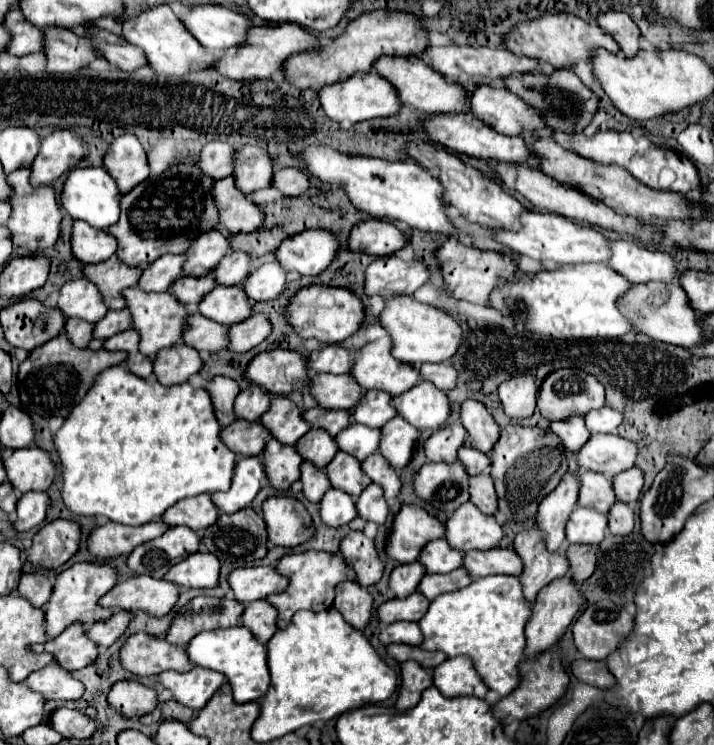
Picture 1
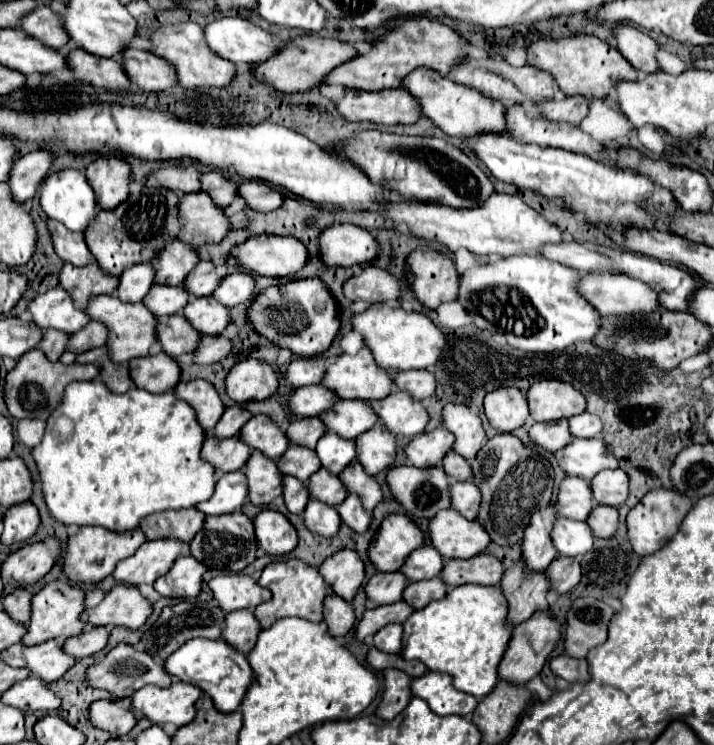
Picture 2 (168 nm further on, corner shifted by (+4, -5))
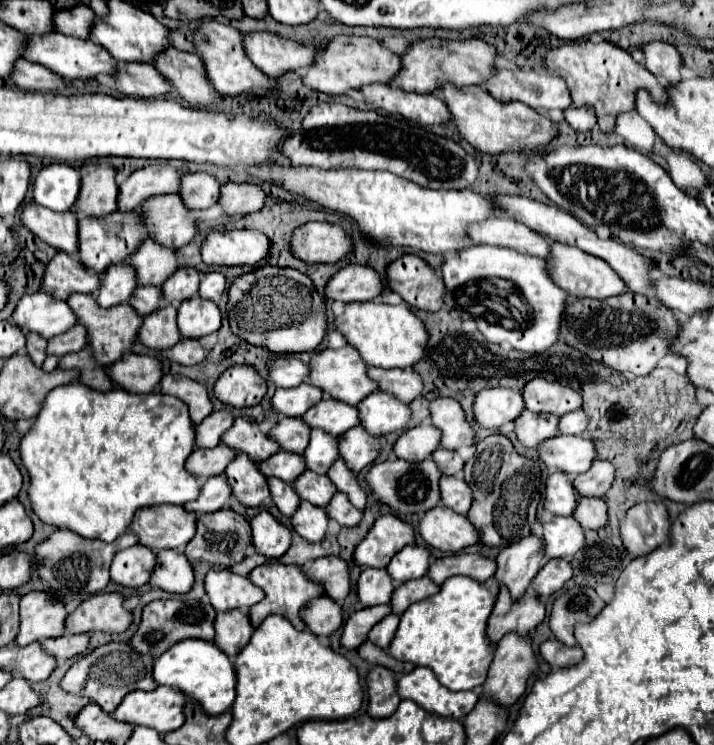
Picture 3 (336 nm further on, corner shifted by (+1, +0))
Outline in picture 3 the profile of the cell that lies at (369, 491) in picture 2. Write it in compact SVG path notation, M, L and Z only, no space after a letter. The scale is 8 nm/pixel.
M337 459L333 465L331 465L331 471L327 471L327 477L331 479L331 483L341 491L345 493L351 503L355 507L359 507L361 511L365 509L367 505L367 491L359 485L357 477L353 475L353 471L347 467L347 463L343 459Z

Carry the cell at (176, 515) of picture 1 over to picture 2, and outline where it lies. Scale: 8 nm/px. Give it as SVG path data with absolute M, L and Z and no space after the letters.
M196 508L156 512L140 522L140 530L148 540L176 538L180 542L190 542L196 536L196 532L202 528L204 518L206 516Z

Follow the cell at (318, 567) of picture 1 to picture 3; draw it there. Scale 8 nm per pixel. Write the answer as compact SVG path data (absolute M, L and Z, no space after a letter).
M269 561L269 563L265 563L265 565L255 567L255 569L251 571L249 579L251 579L257 587L261 587L261 589L265 591L265 599L249 609L249 619L251 619L253 627L259 627L265 617L269 617L269 615L273 615L273 613L279 613L279 615L283 615L285 619L289 619L289 621L293 623L293 627L307 629L305 621L301 619L301 609L303 609L311 599L317 599L317 597L325 595L325 589L323 589L317 581L309 579L309 577L303 573L303 569L297 567L297 565L283 565L283 563L273 563L273 561Z

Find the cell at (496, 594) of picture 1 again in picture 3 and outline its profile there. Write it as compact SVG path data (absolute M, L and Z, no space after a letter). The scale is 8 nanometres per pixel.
M451 577L441 585L439 593L413 603L401 615L401 625L389 651L399 661L433 669L441 685L451 691L481 687L495 653L495 645L487 637L487 619L493 611L493 603L495 595L479 581Z

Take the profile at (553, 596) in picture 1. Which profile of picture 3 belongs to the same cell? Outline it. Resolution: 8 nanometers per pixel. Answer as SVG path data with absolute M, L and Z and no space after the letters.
M511 631L495 647L495 657L493 657L493 663L491 663L491 671L487 675L487 683L483 683L483 689L493 699L499 699L499 703L503 703L503 707L507 707L507 705L515 703L525 693L527 679L535 671L537 671L537 657L533 653L531 637Z

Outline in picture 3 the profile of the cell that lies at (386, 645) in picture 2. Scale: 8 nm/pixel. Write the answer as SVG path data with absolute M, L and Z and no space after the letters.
M389 615L387 619L379 621L373 629L371 629L371 635L369 635L369 641L387 649L397 633L397 627L399 627L399 617L397 615Z

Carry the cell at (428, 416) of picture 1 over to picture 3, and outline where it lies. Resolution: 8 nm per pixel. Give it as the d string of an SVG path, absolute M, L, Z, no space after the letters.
M375 391L359 403L361 425L371 435L389 435L393 431L407 429L411 419L411 407L391 393Z

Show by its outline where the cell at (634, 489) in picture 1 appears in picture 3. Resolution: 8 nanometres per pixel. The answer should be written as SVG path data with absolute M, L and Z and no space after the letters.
M595 461L587 473L573 477L573 487L583 497L603 497L615 481L615 467L609 461Z

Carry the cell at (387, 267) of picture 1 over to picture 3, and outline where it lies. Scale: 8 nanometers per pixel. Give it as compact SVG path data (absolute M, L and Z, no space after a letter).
M347 265L331 277L325 295L333 301L371 301L383 291L379 273L367 265Z

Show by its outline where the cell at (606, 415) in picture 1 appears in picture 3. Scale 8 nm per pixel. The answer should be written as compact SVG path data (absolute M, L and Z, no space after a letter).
M579 409L579 411L571 411L563 415L559 429L563 435L583 435L587 429L587 423L589 423L589 417L585 415L585 411Z

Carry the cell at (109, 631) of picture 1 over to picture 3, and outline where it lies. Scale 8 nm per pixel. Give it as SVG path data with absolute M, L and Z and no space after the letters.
M79 633L79 635L61 635L55 639L47 639L41 645L47 653L55 655L57 659L69 659L75 655L85 655L89 649L89 641L91 641L89 633Z

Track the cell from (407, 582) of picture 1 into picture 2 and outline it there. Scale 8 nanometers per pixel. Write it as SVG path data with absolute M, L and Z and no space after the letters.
M376 572L364 592L368 596L368 600L372 600L376 606L382 606L382 604L394 604L398 600L402 600L402 592L406 588L408 580L404 578L402 572Z

